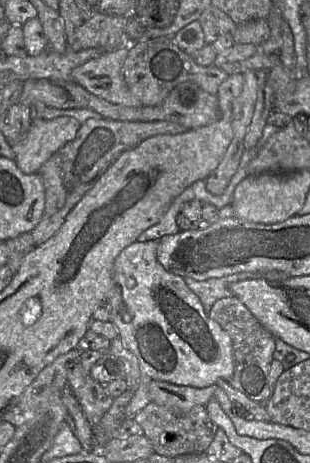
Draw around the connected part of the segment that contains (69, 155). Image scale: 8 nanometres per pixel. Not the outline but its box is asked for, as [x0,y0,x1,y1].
[30,118,196,246]

